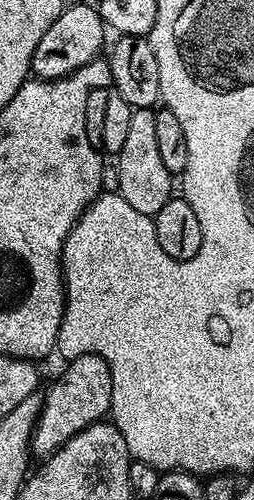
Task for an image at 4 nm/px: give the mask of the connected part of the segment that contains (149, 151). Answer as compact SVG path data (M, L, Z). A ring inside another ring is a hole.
M138 107L131 117L131 126L127 132L127 142L123 149L116 152L115 170L117 172L117 191L120 198L127 201L130 212L152 217L167 205L174 194L175 179L170 175L167 165L163 165L163 156L159 153L159 129L157 111L151 107Z

